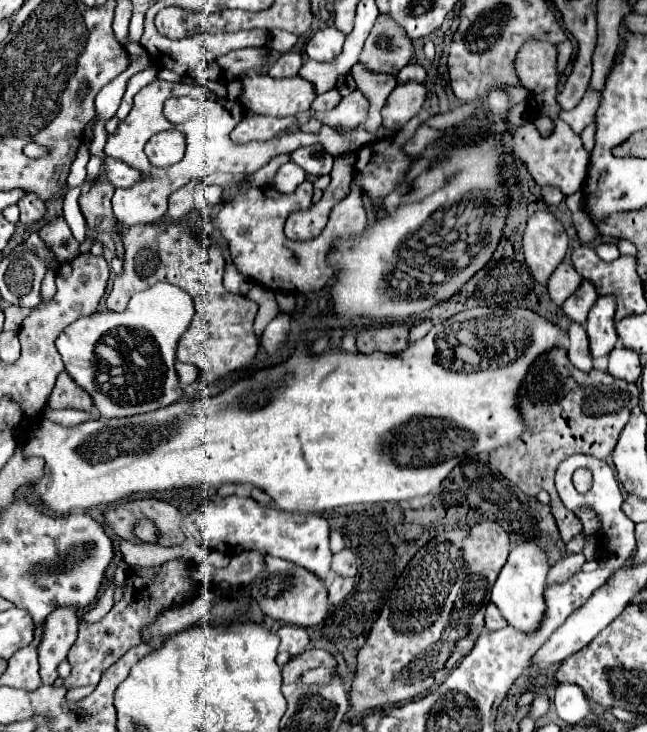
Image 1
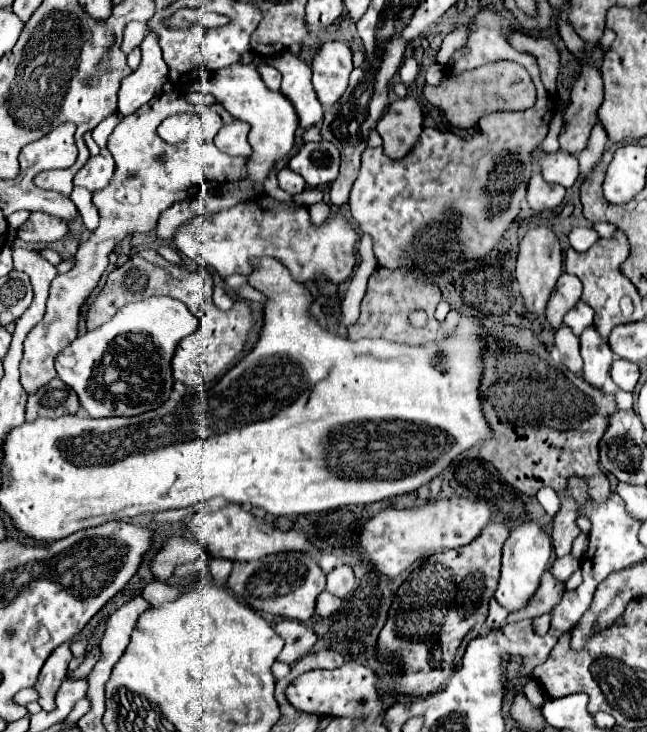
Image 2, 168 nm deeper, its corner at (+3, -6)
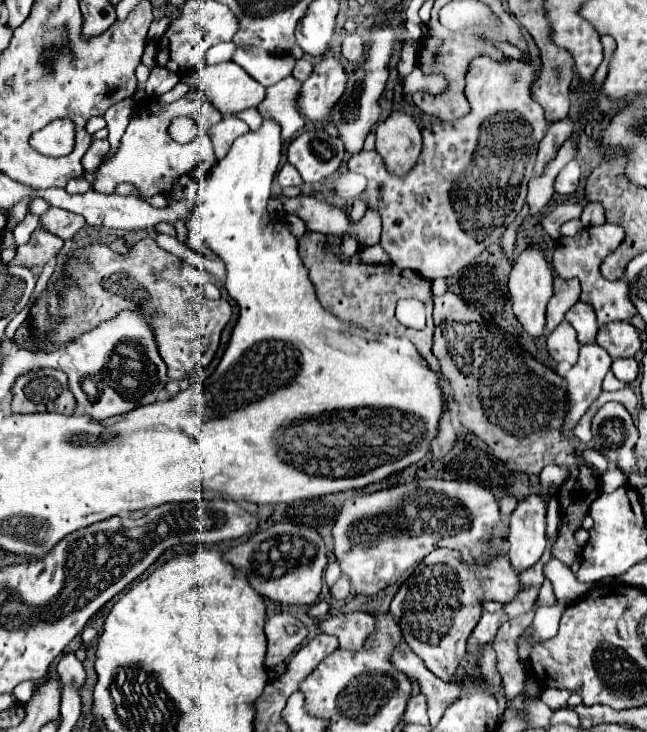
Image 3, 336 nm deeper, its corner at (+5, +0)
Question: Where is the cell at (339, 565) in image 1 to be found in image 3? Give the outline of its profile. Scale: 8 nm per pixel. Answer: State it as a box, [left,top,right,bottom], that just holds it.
[331,577,351,599]

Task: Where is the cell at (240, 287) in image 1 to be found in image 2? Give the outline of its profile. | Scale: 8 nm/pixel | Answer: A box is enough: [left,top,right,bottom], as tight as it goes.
[213,287,233,309]

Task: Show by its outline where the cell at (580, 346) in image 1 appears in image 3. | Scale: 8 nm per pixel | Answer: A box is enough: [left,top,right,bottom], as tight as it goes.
[547,321,579,365]

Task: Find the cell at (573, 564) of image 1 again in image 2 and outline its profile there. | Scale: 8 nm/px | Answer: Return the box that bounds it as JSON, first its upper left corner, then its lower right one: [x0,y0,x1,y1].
[507,573,565,623]

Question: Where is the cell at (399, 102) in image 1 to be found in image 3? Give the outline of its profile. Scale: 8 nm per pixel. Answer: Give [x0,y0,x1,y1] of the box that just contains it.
[375,111,421,175]

